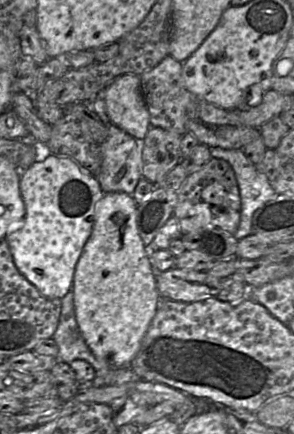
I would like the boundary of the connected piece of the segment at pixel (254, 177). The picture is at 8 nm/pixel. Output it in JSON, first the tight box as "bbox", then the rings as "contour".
{"bbox":[211,147,278,240],"contour":[[[211,147],[212,158],[227,161],[234,170],[241,199],[240,223],[233,234],[237,240],[253,234],[253,215],[278,194],[268,178],[256,169],[242,149]]]}

